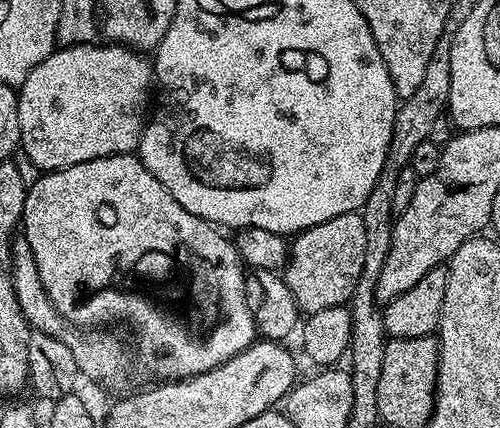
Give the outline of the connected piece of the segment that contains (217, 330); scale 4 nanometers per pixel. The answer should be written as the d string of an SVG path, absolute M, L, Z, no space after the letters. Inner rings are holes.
M136 154L124 156L104 156L95 158L91 162L79 162L79 166L67 166L54 172L46 172L38 175L38 180L28 185L25 201L23 202L23 214L21 215L20 227L23 229L23 238L27 246L31 246L31 254L35 254L35 266L39 266L39 282L43 282L43 290L47 290L47 298L59 310L59 314L70 326L80 326L85 330L97 330L102 326L113 326L116 320L126 320L129 324L137 327L141 340L145 343L145 352L153 356L149 364L153 367L156 379L161 382L170 380L184 380L187 376L198 376L247 350L258 339L257 327L251 318L251 310L247 306L247 294L245 293L245 278L247 269L241 263L241 256L237 253L237 245L232 239L229 240L220 227L211 225L203 218L183 210L171 194L143 166L141 157Z

